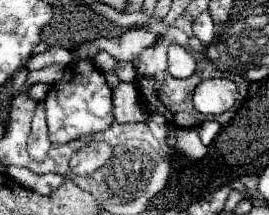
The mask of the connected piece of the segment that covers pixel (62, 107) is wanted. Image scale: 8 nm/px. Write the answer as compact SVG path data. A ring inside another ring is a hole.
M91 61L70 63L65 69L63 79L51 85L45 99L45 107L47 107L47 125L51 143L69 143L73 139L105 131L113 123L111 87L107 85L103 73L97 71L97 67Z

